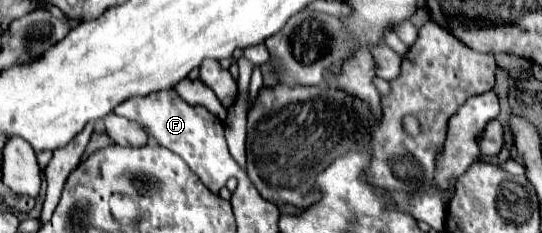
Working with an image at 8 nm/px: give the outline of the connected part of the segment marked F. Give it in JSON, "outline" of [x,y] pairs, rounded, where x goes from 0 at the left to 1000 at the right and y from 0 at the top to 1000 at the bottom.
{"outline":[[[323,382],[234,425],[234,442],[223,442],[216,459],[216,494],[249,528],[264,528],[264,545],[275,562],[275,588],[282,588],[297,631],[330,665],[371,768],[371,785],[393,828],[404,828],[423,760],[437,760],[445,742],[445,717],[423,665],[411,579],[411,528],[375,451],[341,442]]]}

